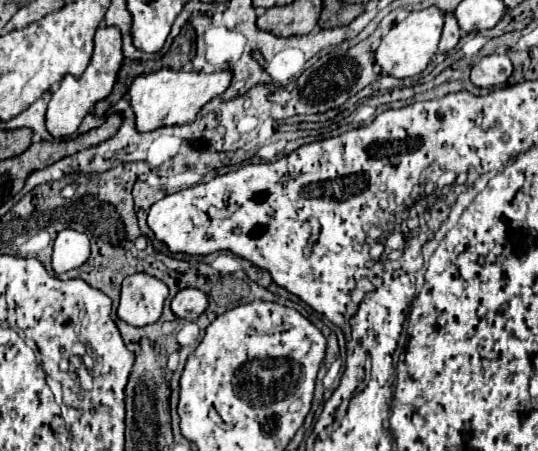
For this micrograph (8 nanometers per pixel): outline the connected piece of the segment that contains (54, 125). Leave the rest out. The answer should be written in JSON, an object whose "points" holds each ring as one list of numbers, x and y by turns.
{"points":[[102,25,96,31,94,37,94,55,90,59,90,65,86,67,86,71,80,77,74,75,66,75,60,83,60,87,52,93,52,99,48,103,48,113,46,113,46,129,50,131,52,137,62,139,62,137,70,137,76,133,76,129,80,127,82,119,92,111,92,107,110,95,114,83,116,83,116,75,120,71,120,65,124,61,122,55,122,35,118,27,108,27]]}

